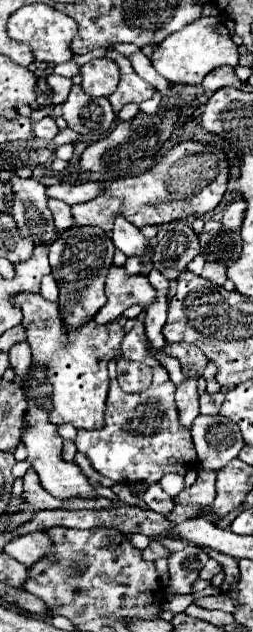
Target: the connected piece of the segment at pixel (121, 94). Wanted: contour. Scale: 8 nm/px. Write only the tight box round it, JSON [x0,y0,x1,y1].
[106,51,156,113]

